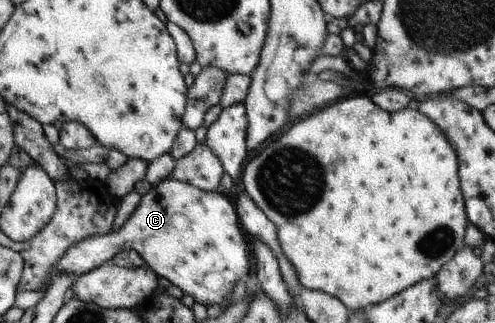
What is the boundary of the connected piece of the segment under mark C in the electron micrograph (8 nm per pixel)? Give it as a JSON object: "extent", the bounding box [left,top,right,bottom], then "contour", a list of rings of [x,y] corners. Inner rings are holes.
{"extent":[40,177,249,305],"contour":[[[172,177],[162,179],[140,197],[137,206],[115,232],[109,229],[91,233],[90,237],[66,249],[61,259],[49,269],[40,291],[46,289],[53,276],[69,272],[80,276],[103,262],[111,261],[121,250],[133,250],[157,277],[177,286],[181,294],[191,295],[195,302],[219,305],[237,279],[244,279],[249,267],[247,244],[237,227],[237,215],[225,192],[201,191],[190,183]]]}

